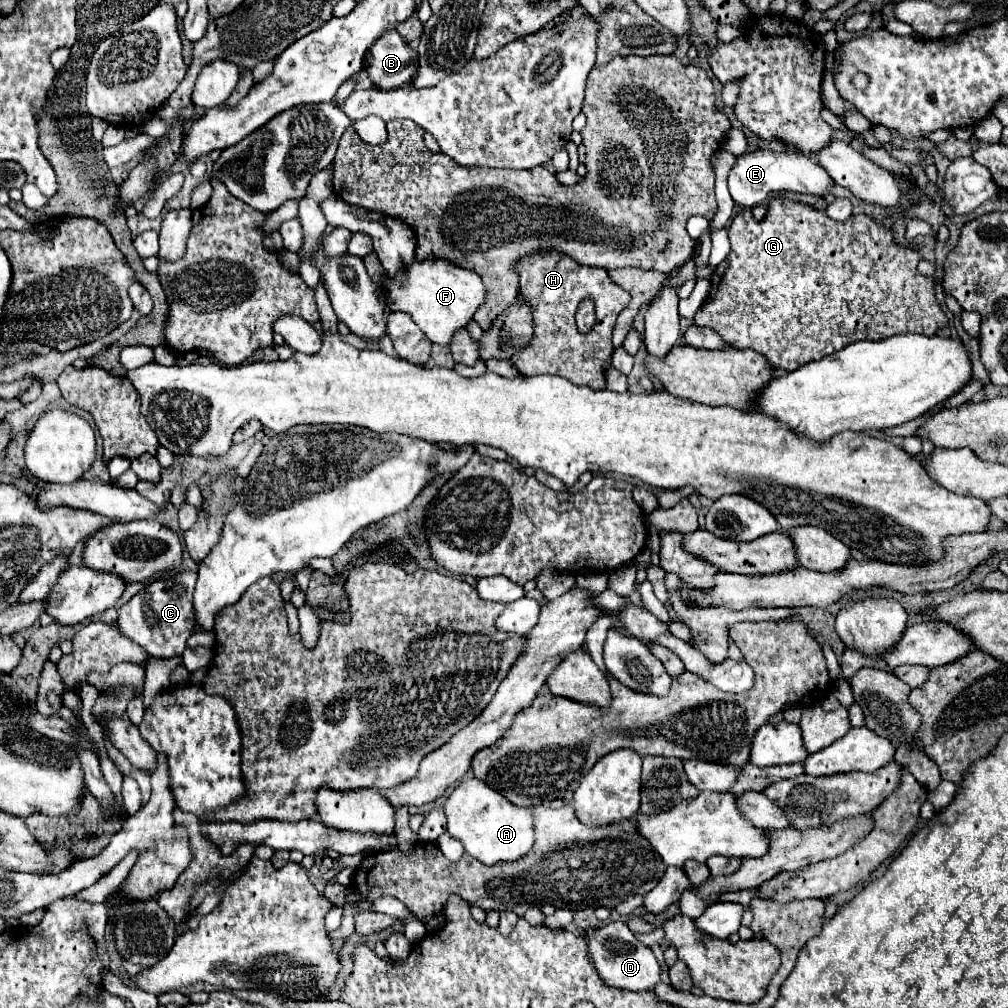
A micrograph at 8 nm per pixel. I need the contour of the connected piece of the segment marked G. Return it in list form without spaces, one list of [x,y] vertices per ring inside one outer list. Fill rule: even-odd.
[[[772,198],[770,204],[768,204],[768,212],[764,216],[764,220],[756,222],[752,218],[752,212],[746,208],[744,212],[740,212],[730,228],[728,228],[728,236],[730,236],[730,244],[732,244],[732,250],[730,254],[726,256],[726,260],[714,268],[714,274],[710,278],[710,294],[706,298],[706,302],[702,304],[702,308],[696,312],[694,316],[694,324],[698,326],[708,326],[712,330],[716,330],[716,334],[720,334],[720,338],[724,338],[724,342],[730,342],[732,348],[752,348],[756,350],[758,354],[764,354],[764,358],[768,358],[770,366],[776,368],[776,370],[786,370],[786,372],[792,372],[808,362],[814,362],[814,360],[820,360],[824,356],[830,356],[832,352],[852,344],[852,342],[860,342],[860,340],[882,340],[882,338],[890,338],[890,336],[896,336],[896,334],[904,334],[904,332],[912,332],[912,334],[924,334],[924,336],[932,336],[932,334],[938,334],[940,328],[946,328],[950,326],[948,322],[948,316],[946,312],[942,310],[942,304],[936,296],[936,290],[934,290],[934,278],[932,278],[932,284],[930,284],[930,276],[922,276],[918,274],[916,270],[916,264],[918,260],[922,258],[918,252],[910,250],[908,246],[902,246],[902,244],[896,244],[892,240],[892,232],[880,224],[876,224],[872,218],[868,218],[866,214],[856,214],[852,218],[848,218],[846,222],[836,222],[832,218],[828,218],[824,212],[816,212],[812,210],[810,206],[806,204],[800,204],[800,202],[792,202],[788,198]]]

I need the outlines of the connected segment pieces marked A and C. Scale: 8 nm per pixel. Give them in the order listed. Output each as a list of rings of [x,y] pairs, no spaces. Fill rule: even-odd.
[[[466,778],[452,790],[444,804],[444,814],[448,818],[446,832],[464,846],[466,854],[482,864],[492,866],[500,860],[518,860],[534,844],[530,810],[514,806],[478,778]]]
[[[178,572],[164,580],[152,582],[138,592],[128,604],[118,610],[118,628],[124,636],[140,644],[150,656],[170,658],[178,656],[186,648],[186,640],[196,632],[196,616],[192,594],[196,586],[196,572]]]

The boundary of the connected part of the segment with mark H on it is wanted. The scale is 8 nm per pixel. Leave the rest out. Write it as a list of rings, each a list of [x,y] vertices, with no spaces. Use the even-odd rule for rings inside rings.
[[[554,252],[526,256],[516,266],[520,274],[520,294],[534,314],[534,340],[528,348],[512,356],[520,374],[554,374],[572,384],[588,386],[592,390],[606,388],[606,368],[612,366],[612,330],[618,314],[628,306],[630,294],[614,284],[604,268],[580,266],[568,256]],[[590,298],[596,308],[596,324],[590,332],[580,332],[576,326],[578,304]]]

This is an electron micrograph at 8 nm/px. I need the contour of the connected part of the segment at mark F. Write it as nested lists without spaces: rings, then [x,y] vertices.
[[[414,258],[410,266],[402,266],[394,278],[384,284],[384,298],[392,312],[408,312],[420,330],[434,342],[448,346],[458,328],[466,328],[476,308],[484,302],[486,288],[472,270],[454,266],[440,258]]]

